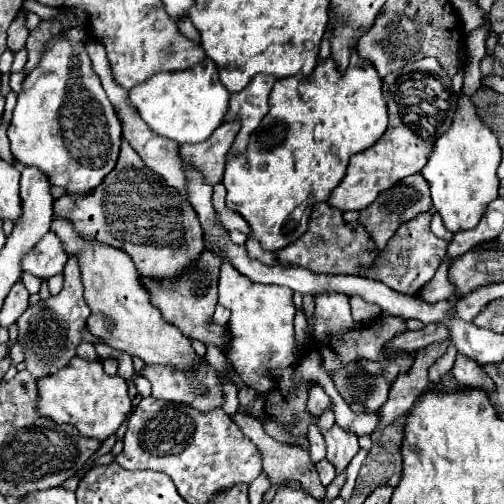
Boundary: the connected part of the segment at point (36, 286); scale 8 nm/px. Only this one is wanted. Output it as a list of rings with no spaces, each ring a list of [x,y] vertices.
[[[26,272],[22,273],[21,281],[30,294],[38,293],[42,284],[42,280],[40,278]]]

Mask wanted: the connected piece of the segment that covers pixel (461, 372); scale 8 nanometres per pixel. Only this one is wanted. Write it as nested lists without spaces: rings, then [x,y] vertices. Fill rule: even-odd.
[[[458,355],[452,367],[452,377],[468,387],[480,387],[486,393],[492,393],[492,379],[488,379],[488,375],[484,375],[482,367],[470,359],[466,359],[464,355]]]

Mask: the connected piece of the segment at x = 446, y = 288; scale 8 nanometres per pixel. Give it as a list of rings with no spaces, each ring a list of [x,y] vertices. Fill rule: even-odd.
[[[444,259],[444,263],[440,265],[440,269],[436,271],[436,275],[432,277],[432,281],[428,281],[428,285],[422,289],[420,299],[424,299],[426,303],[436,303],[442,299],[452,299],[454,295],[454,287],[448,281],[448,259]]]

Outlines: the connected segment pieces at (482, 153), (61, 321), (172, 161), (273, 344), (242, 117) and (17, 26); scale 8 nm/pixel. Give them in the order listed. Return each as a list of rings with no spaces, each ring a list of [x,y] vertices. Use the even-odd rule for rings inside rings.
[[[461,47],[462,63],[452,78],[452,89],[460,97],[452,127],[436,141],[426,167],[422,169],[424,179],[430,185],[434,211],[440,213],[444,227],[452,233],[468,231],[478,225],[490,201],[498,197],[498,177],[496,169],[500,163],[500,145],[496,135],[478,119],[469,96],[462,93],[467,47]]]
[[[70,257],[68,263],[64,265],[64,289],[52,299],[46,299],[44,303],[36,303],[34,307],[28,307],[24,315],[18,319],[18,343],[24,347],[26,369],[32,373],[34,379],[52,375],[60,367],[68,365],[68,361],[76,355],[74,349],[82,341],[90,341],[90,343],[96,341],[94,335],[84,331],[88,315],[90,315],[90,309],[82,299],[80,267],[76,265],[76,259]]]
[[[94,41],[94,43],[86,43],[86,51],[88,51],[88,57],[92,59],[94,71],[96,71],[98,77],[102,79],[102,87],[104,87],[104,91],[108,93],[108,99],[112,101],[114,109],[116,109],[118,115],[120,115],[124,139],[126,139],[126,141],[132,145],[132,149],[140,155],[140,159],[144,161],[144,165],[146,165],[150,171],[158,173],[170,187],[178,189],[178,191],[180,191],[180,197],[186,201],[186,199],[188,199],[188,187],[186,187],[186,175],[184,175],[184,169],[182,169],[182,161],[180,161],[180,157],[178,157],[178,143],[172,143],[172,139],[164,139],[164,137],[152,133],[150,127],[140,119],[140,115],[128,105],[128,101],[126,101],[126,93],[128,93],[128,91],[122,89],[122,87],[118,87],[118,85],[112,81],[110,65],[108,65],[104,47]]]
[[[224,261],[220,267],[218,301],[226,301],[231,315],[228,329],[232,335],[228,349],[228,377],[240,387],[240,405],[250,409],[254,417],[272,417],[284,425],[294,437],[306,437],[310,413],[306,409],[306,397],[310,381],[293,383],[294,367],[302,359],[302,349],[294,341],[294,318],[297,312],[292,303],[292,291],[280,285],[254,283],[240,275],[231,263]],[[294,363],[294,365],[292,365]],[[298,415],[300,423],[290,427],[290,417]]]
[[[256,75],[252,83],[240,91],[230,95],[228,115],[224,117],[224,123],[228,121],[240,121],[240,131],[228,151],[228,155],[242,155],[248,149],[248,139],[252,131],[258,127],[262,117],[268,113],[268,95],[272,91],[276,77],[272,75]]]
[[[20,9],[18,11],[18,15],[16,15],[16,19],[12,21],[12,25],[8,27],[8,41],[6,41],[6,45],[8,45],[8,49],[12,51],[12,53],[18,53],[22,47],[24,47],[24,43],[26,43],[26,39],[28,39],[28,27],[26,27],[26,11],[24,9]]]

